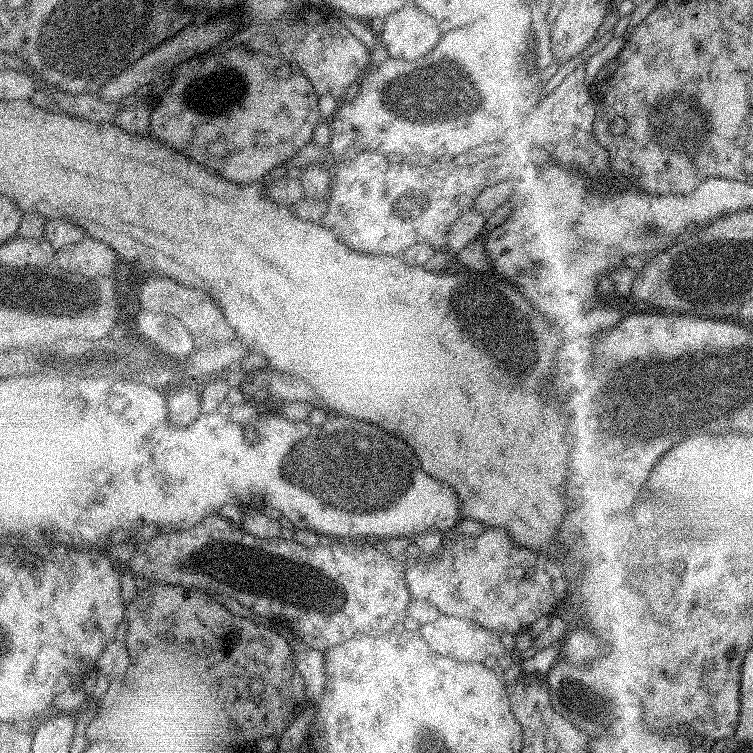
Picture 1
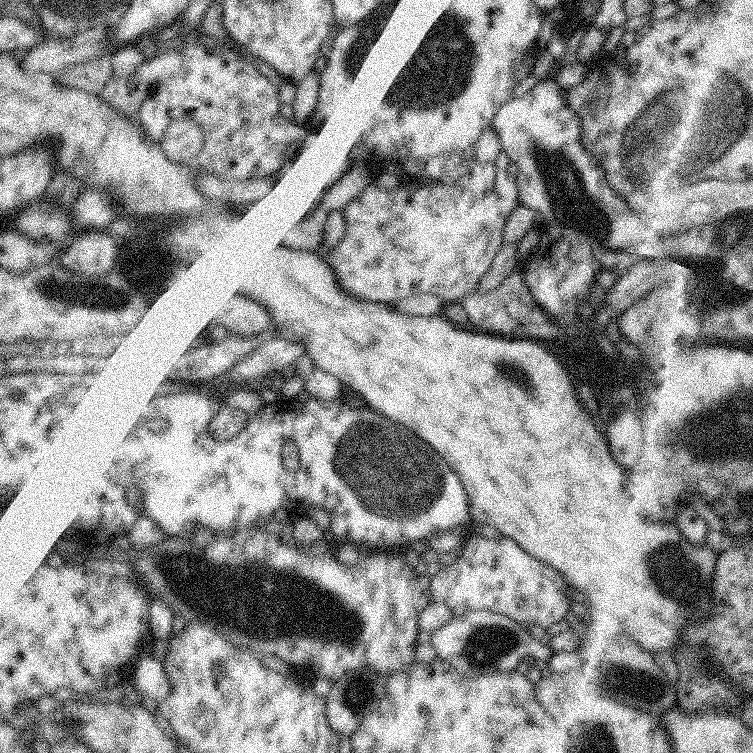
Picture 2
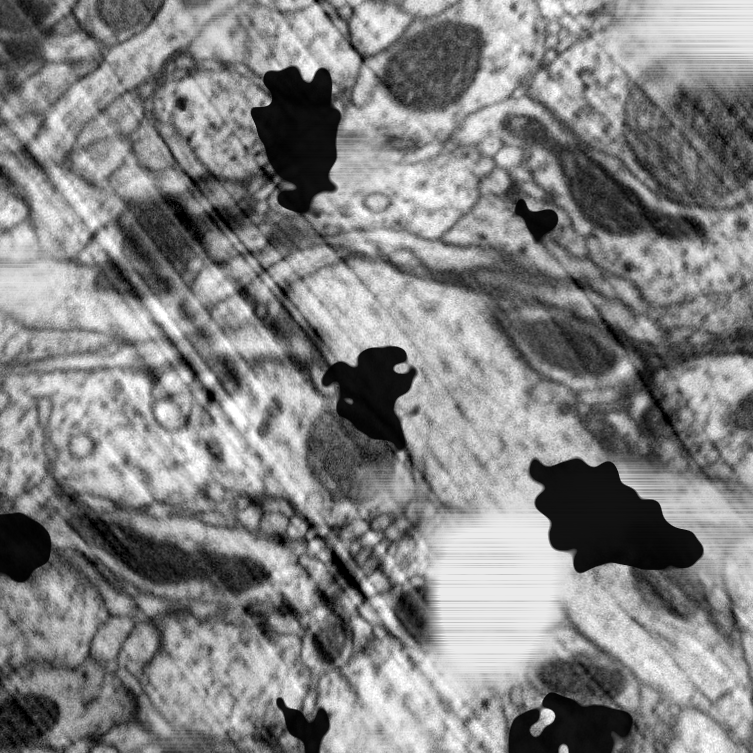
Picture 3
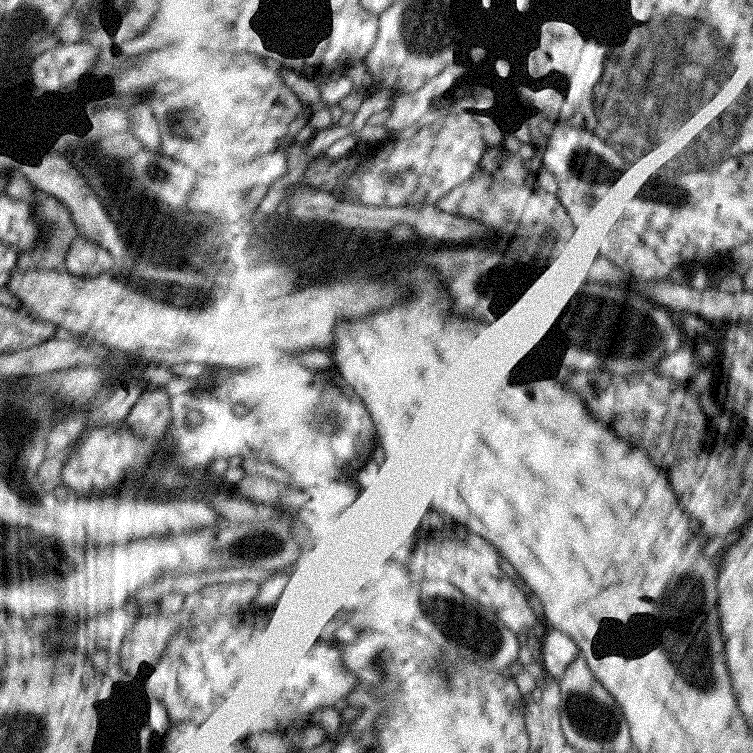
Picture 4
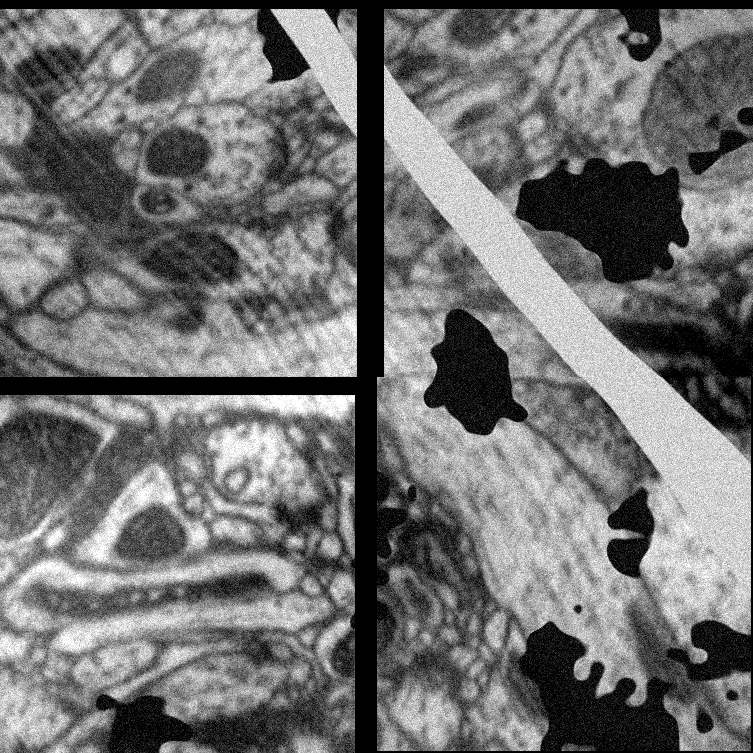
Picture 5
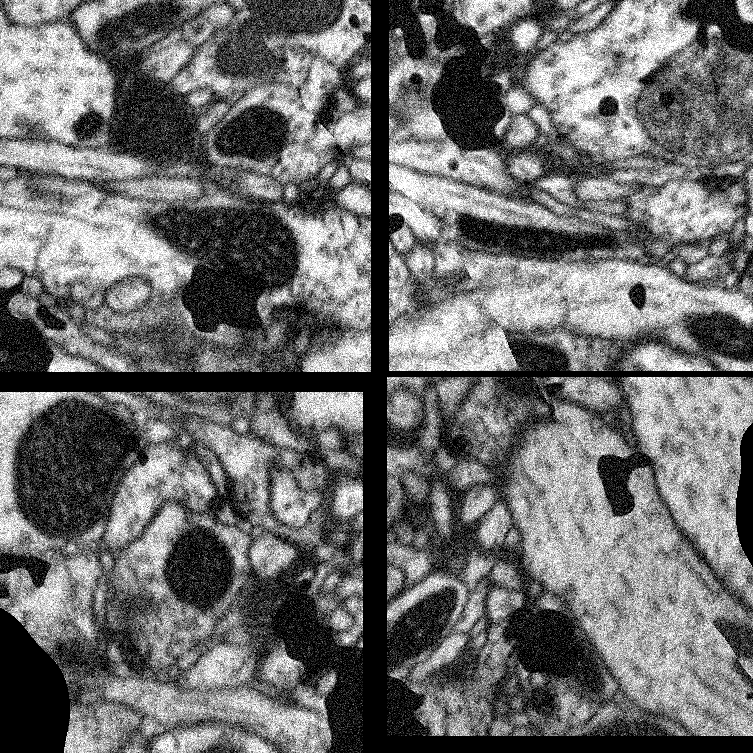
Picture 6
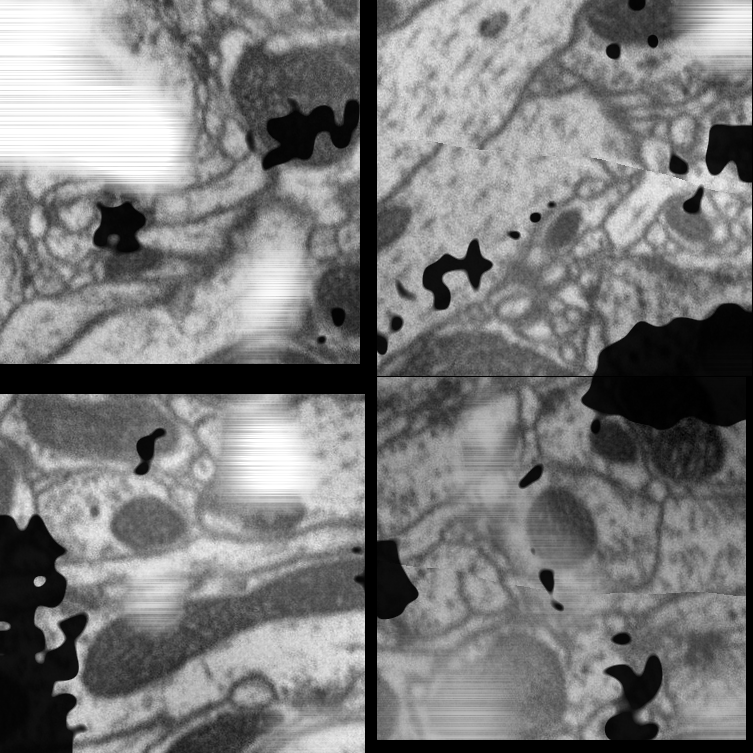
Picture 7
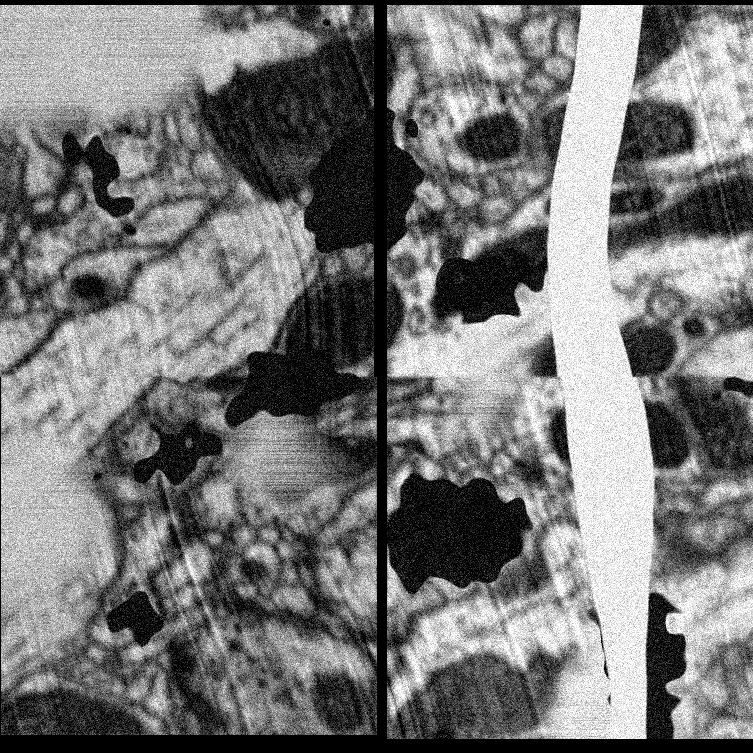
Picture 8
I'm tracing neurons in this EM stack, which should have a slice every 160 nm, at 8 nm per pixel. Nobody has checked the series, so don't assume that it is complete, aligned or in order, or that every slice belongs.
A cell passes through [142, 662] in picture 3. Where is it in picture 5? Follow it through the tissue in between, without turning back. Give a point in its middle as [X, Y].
[115, 665]

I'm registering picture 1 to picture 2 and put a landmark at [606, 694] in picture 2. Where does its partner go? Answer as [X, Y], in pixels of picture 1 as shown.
[577, 721]

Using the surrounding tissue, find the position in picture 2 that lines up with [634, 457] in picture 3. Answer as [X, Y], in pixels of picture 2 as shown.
[676, 480]

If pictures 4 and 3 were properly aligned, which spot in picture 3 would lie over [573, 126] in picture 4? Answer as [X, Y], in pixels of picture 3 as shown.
[598, 164]

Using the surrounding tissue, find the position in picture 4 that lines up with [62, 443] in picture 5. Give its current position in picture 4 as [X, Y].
[76, 388]

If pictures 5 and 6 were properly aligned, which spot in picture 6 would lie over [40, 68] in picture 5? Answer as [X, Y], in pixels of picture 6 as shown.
[92, 41]

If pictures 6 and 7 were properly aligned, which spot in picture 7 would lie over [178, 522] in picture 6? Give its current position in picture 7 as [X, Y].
[581, 467]

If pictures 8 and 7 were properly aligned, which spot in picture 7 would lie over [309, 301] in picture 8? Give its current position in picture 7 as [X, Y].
[312, 281]

